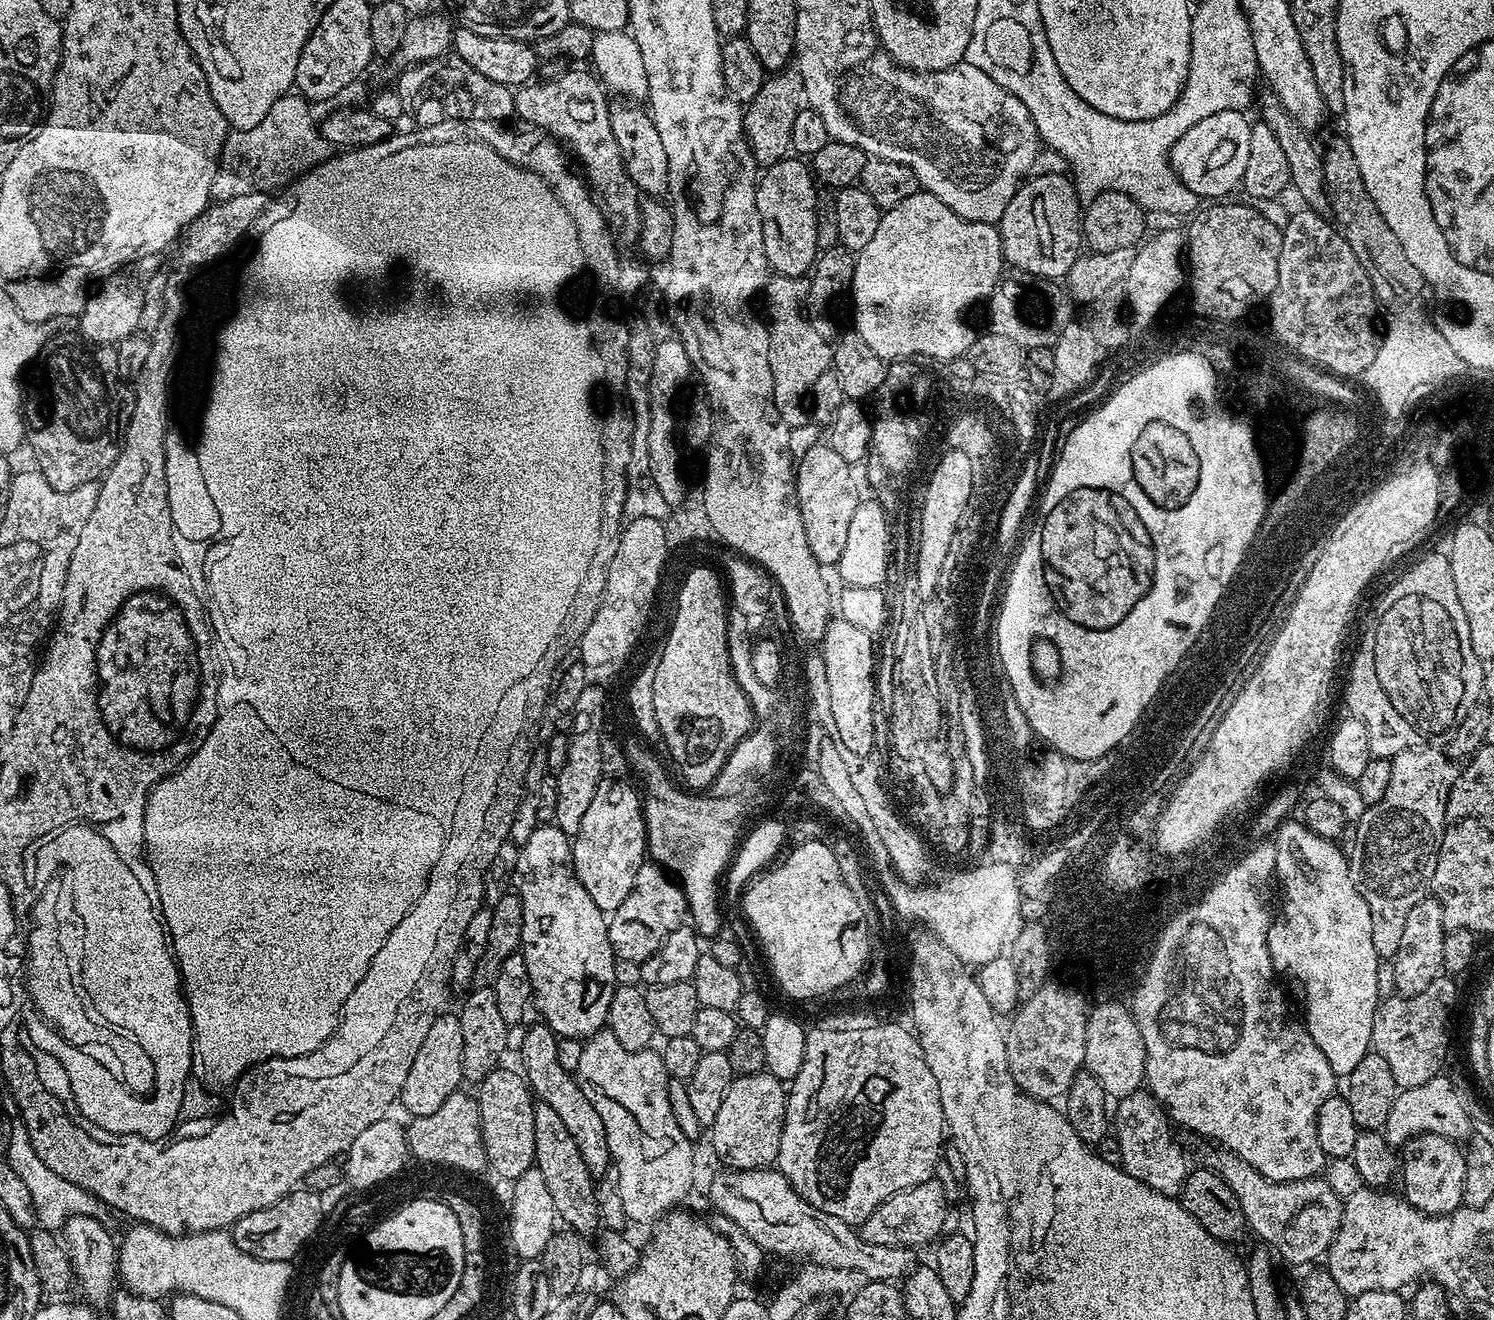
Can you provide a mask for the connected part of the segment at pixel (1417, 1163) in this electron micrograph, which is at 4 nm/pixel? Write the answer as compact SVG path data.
M1429 1132L1415 1136L1402 1148L1402 1180L1403 1176L1403 1198L1426 1216L1446 1215L1464 1203L1462 1182L1466 1182L1466 1162L1457 1141Z

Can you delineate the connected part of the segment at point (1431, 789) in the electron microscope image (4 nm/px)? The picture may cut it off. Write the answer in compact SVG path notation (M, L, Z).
M1436 746L1402 750L1402 754L1391 757L1391 762L1390 786L1386 795L1382 797L1382 802L1367 805L1360 820L1355 822L1357 841L1354 852L1350 855L1352 881L1358 894L1366 898L1366 906L1370 906L1374 946L1376 953L1382 958L1396 955L1406 926L1406 914L1410 914L1414 902L1418 902L1429 891L1434 866L1438 866L1440 843L1444 837L1448 789L1454 786L1454 782L1460 776L1457 761L1453 760L1447 751Z

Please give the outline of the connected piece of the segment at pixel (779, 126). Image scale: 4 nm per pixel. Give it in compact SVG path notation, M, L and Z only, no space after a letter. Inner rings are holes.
M795 66L785 67L779 74L769 75L758 94L754 94L754 98L747 101L744 108L744 135L752 147L757 165L776 164L789 155L792 146L790 130L794 126L796 113L804 103L802 74Z

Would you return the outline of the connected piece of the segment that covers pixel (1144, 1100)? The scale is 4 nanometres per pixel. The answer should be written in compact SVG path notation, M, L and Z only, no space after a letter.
M1147 1090L1121 1096L1117 1104L1120 1105L1114 1108L1114 1138L1120 1151L1120 1167L1130 1178L1138 1178L1138 1182L1150 1186L1150 1190L1158 1190L1163 1196L1179 1197L1190 1164L1184 1161L1184 1152L1172 1133L1174 1125L1164 1105Z

